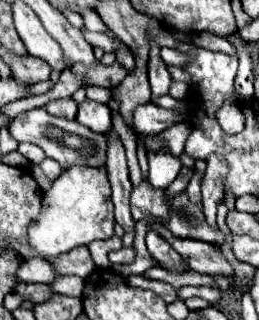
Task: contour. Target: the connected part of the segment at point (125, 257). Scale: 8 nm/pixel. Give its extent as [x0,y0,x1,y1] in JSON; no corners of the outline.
[108,247,134,265]

